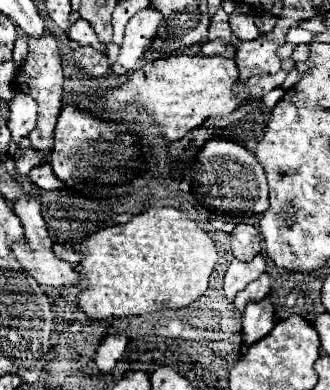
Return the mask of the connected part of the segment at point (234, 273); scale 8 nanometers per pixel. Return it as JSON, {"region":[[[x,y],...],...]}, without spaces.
{"region":[[[255,256],[251,262],[239,262],[239,260],[233,260],[231,266],[227,268],[225,272],[225,282],[223,282],[223,290],[225,290],[225,296],[227,300],[233,302],[235,294],[239,290],[243,290],[249,282],[257,280],[257,276],[261,276],[265,272],[265,260],[263,256]]]}

